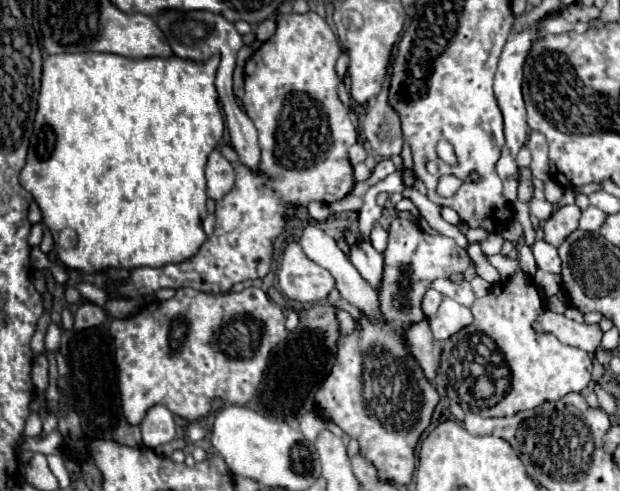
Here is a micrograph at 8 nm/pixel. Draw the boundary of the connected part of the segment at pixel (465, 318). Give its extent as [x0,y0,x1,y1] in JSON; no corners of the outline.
[430,298,472,342]

